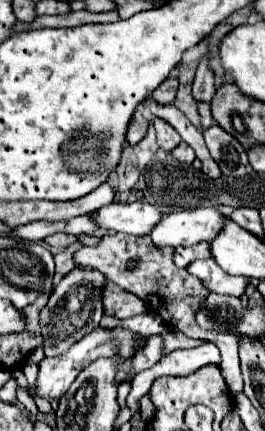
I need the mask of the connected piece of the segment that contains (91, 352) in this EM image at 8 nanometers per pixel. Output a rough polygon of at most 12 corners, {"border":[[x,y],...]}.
{"border":[[130,329],[88,333],[44,359],[30,397],[58,401],[98,357],[132,355]]}

